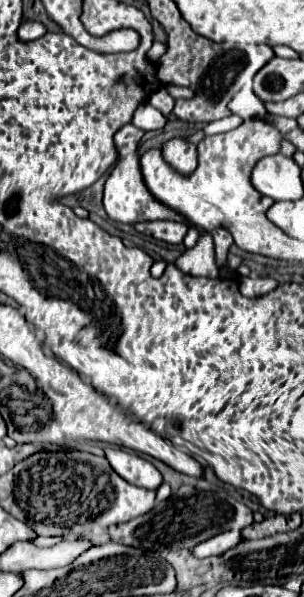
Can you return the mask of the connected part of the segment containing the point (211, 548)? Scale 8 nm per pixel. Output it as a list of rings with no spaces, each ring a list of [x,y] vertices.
[[[226,531],[226,533],[220,533],[208,541],[202,541],[198,543],[194,549],[192,549],[192,555],[194,557],[210,557],[210,555],[220,555],[232,547],[236,547],[242,539],[240,531]]]

